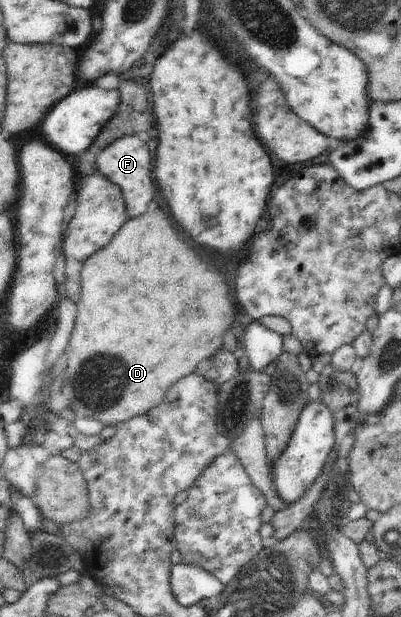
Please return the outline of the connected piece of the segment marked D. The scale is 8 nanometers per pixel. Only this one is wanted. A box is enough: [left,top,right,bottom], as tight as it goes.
[57,208,235,426]

